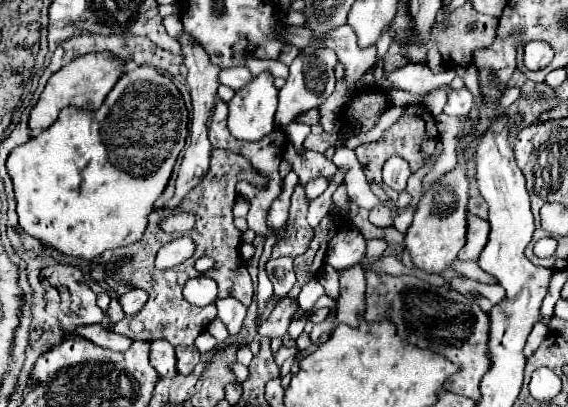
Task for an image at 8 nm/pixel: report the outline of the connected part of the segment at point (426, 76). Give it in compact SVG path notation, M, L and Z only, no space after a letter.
M411 62L391 74L391 82L395 88L405 90L409 94L427 94L433 88L449 84L456 77L456 72L452 68L445 68L441 72L434 74L429 72L429 68L423 62Z

